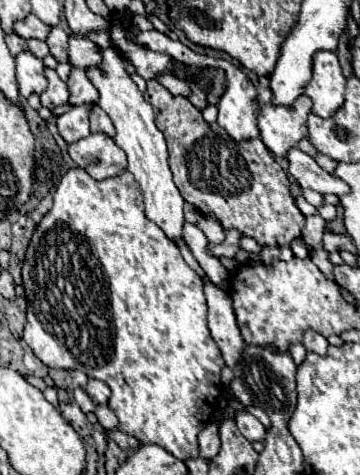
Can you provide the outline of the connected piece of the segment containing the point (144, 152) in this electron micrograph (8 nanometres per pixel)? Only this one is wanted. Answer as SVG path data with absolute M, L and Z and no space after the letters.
M97 48L97 52L103 56L101 66L93 68L87 66L87 78L93 82L93 86L99 90L99 106L107 112L115 126L115 144L127 154L129 160L129 172L135 176L139 190L145 200L145 214L149 220L153 220L171 240L181 238L183 228L183 204L177 186L173 184L171 170L167 166L167 146L161 130L155 126L155 114L153 108L145 102L143 94L135 86L135 82L125 72L121 54L113 48Z

